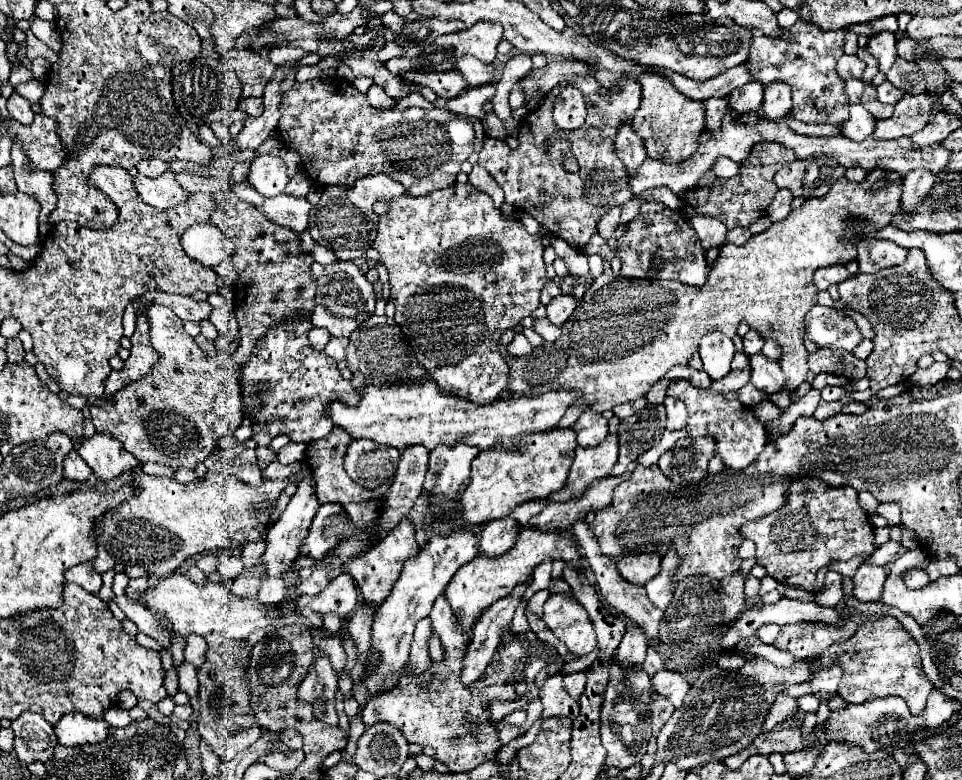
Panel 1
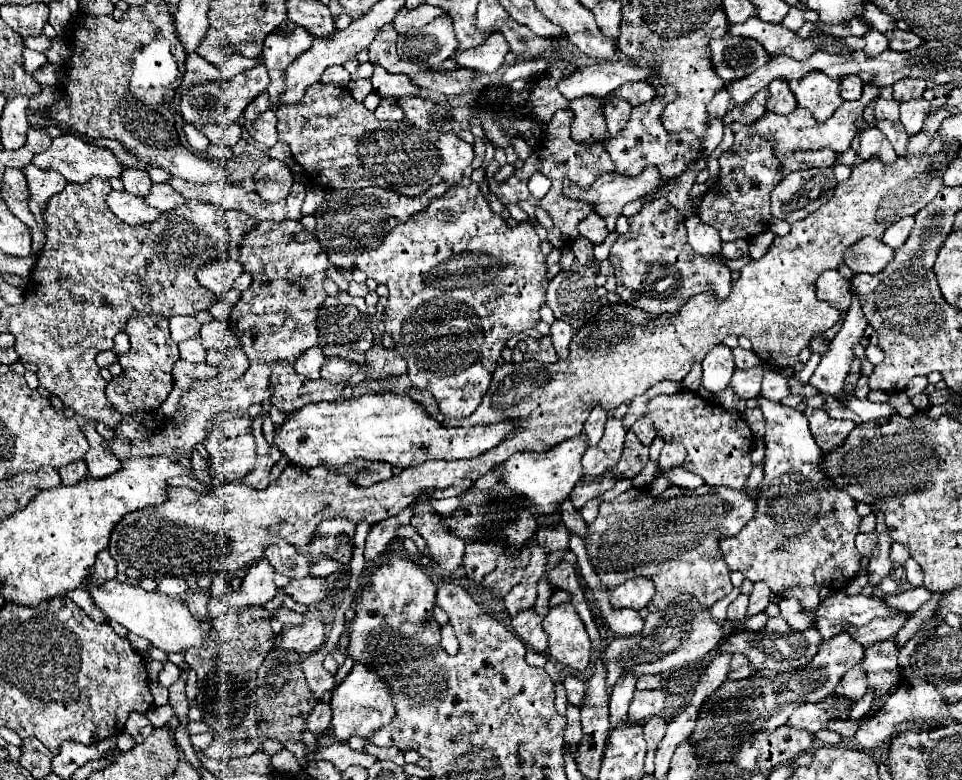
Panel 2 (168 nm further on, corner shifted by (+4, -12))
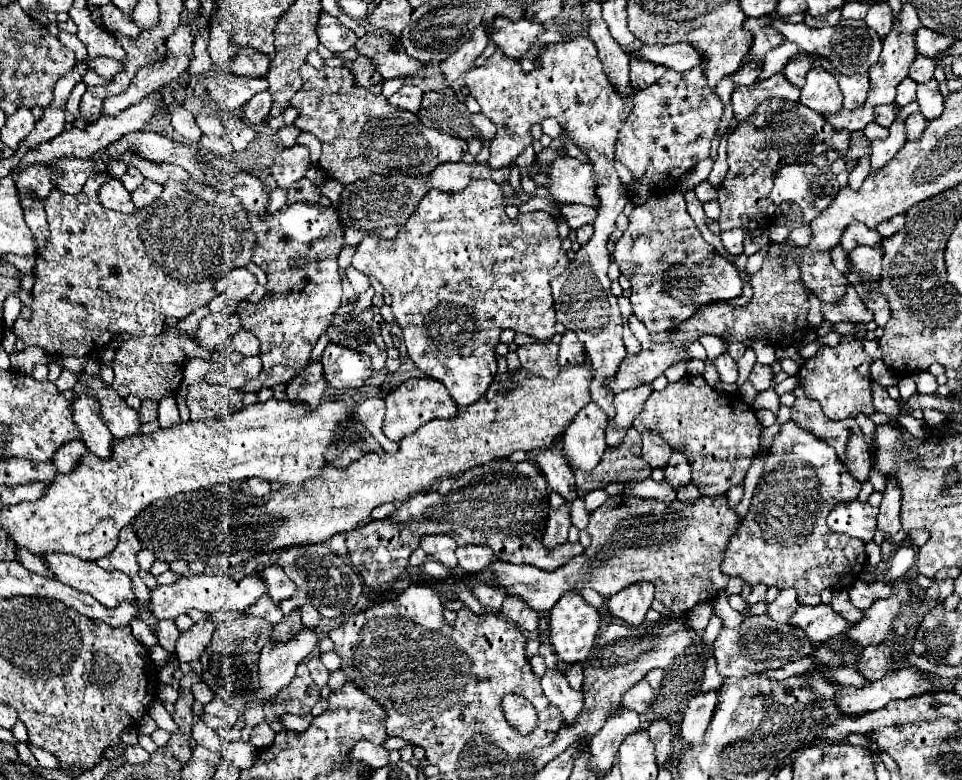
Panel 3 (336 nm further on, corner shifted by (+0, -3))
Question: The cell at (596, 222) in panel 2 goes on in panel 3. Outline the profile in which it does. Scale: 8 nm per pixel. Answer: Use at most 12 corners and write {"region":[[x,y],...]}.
{"region":[[564,205],[570,229],[594,223],[596,209],[586,205]]}

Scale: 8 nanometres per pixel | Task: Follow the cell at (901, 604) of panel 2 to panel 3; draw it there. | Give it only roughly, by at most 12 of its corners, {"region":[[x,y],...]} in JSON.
{"region":[[854,583],[850,601],[858,609],[868,609],[878,599],[892,595],[892,585]]}

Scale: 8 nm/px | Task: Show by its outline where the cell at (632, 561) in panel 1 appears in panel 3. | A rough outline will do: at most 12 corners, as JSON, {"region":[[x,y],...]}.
{"region":[[642,581],[612,595],[608,609],[630,625],[644,623],[654,585]]}

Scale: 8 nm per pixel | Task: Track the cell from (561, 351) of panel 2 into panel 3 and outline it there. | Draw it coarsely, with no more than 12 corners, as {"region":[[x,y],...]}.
{"region":[[566,331],[560,341],[560,367],[584,359],[584,345],[574,331]]}

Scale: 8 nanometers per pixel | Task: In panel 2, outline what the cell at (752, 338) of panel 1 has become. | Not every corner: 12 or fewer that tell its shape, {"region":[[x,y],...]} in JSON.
{"region":[[732,350],[736,368],[748,370],[760,366],[760,358],[752,350]]}

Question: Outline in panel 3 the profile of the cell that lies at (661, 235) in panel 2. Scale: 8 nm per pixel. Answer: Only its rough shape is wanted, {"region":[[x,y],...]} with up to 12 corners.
{"region":[[680,191],[630,213],[612,253],[660,333],[742,295]]}

